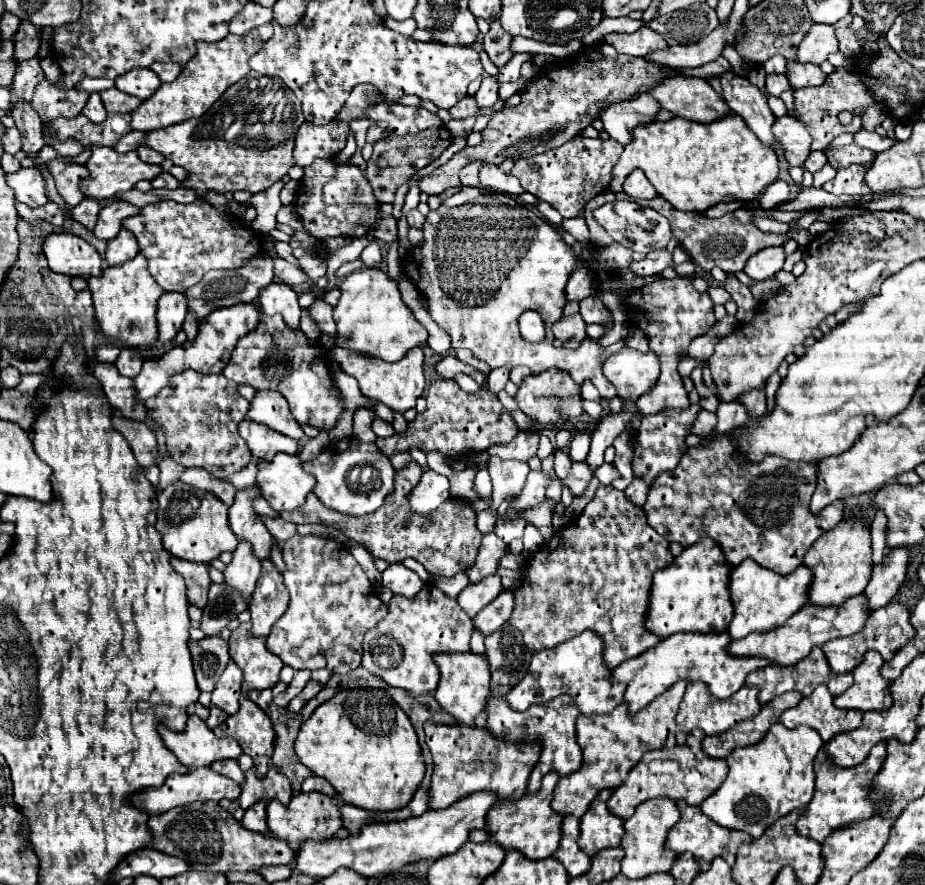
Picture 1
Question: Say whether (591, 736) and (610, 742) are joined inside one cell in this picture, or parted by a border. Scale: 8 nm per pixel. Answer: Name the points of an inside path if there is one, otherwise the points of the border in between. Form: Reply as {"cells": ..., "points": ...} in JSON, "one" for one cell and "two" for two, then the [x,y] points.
{"cells":"one","points":[[601,732]]}

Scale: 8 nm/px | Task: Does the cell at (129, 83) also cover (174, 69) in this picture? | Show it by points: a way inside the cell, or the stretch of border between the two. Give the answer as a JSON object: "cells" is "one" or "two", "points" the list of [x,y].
{"cells":"two","points":[[151,67],[151,70],[153,70],[153,72],[155,72],[155,74],[159,76],[160,81],[162,81],[162,83]]}

